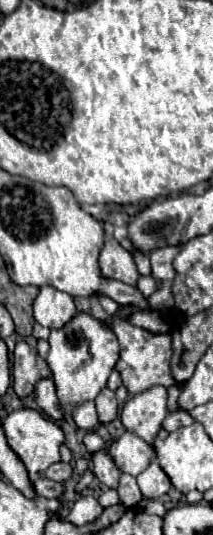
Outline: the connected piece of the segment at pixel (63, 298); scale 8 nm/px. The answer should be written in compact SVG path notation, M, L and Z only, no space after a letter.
M51 286L41 288L39 296L33 302L33 310L35 320L45 328L61 328L77 314L73 296L59 292Z

